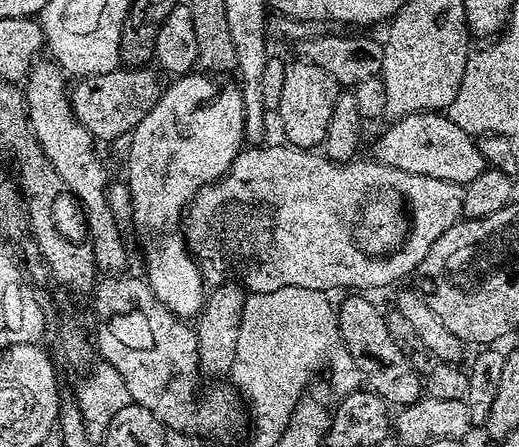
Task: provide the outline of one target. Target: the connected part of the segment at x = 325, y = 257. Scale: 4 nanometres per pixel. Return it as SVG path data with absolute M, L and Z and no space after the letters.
M281 143L282 145L259 144L257 147L243 148L234 156L234 161L226 168L217 180L200 187L191 197L190 204L184 210L180 227L186 231L186 248L190 250L190 256L198 262L198 267L203 278L211 286L223 284L224 279L231 273L233 280L241 285L243 290L250 293L267 293L280 287L295 285L305 289L346 289L342 291L370 291L366 289L378 289L381 285L390 285L406 269L406 257L402 254L402 248L410 241L413 233L437 234L443 228L447 220L446 208L450 205L450 193L452 186L444 179L432 179L429 175L414 175L412 171L400 171L400 167L388 167L381 165L379 161L367 159L355 159L352 161L336 162L327 158L314 149L301 149L298 145Z

